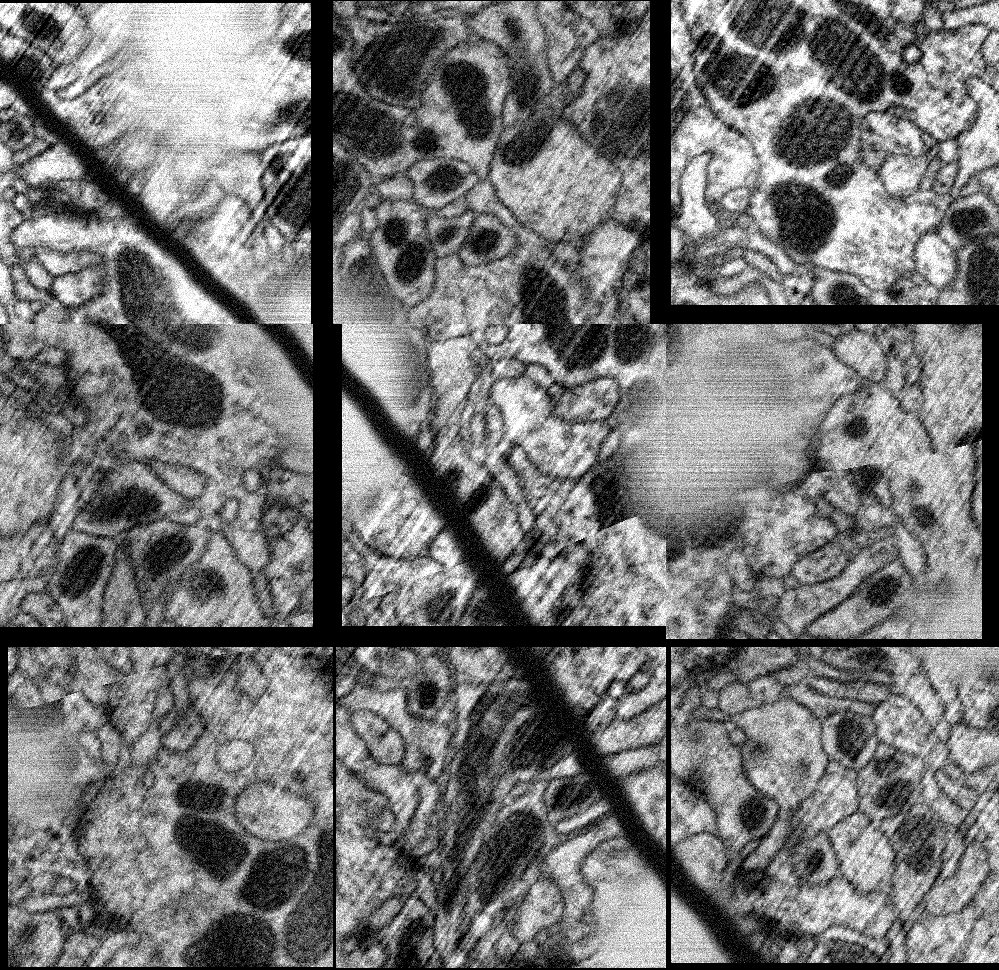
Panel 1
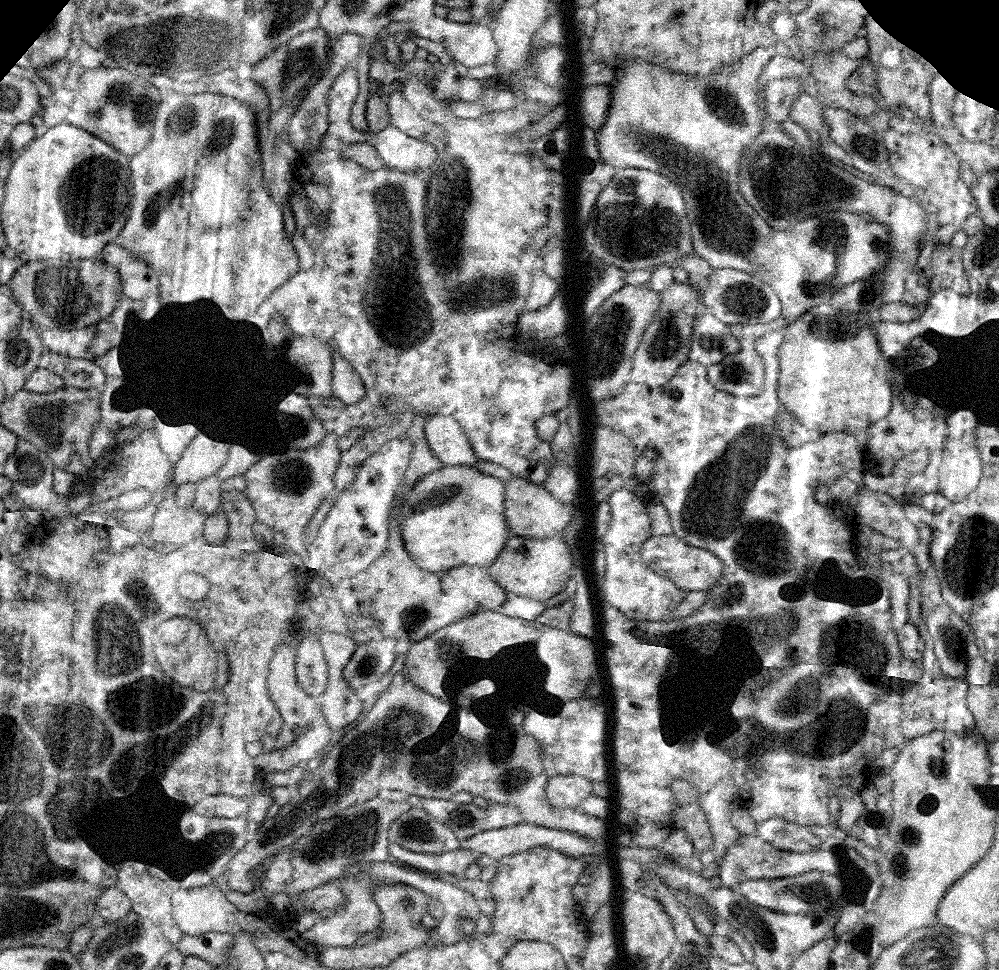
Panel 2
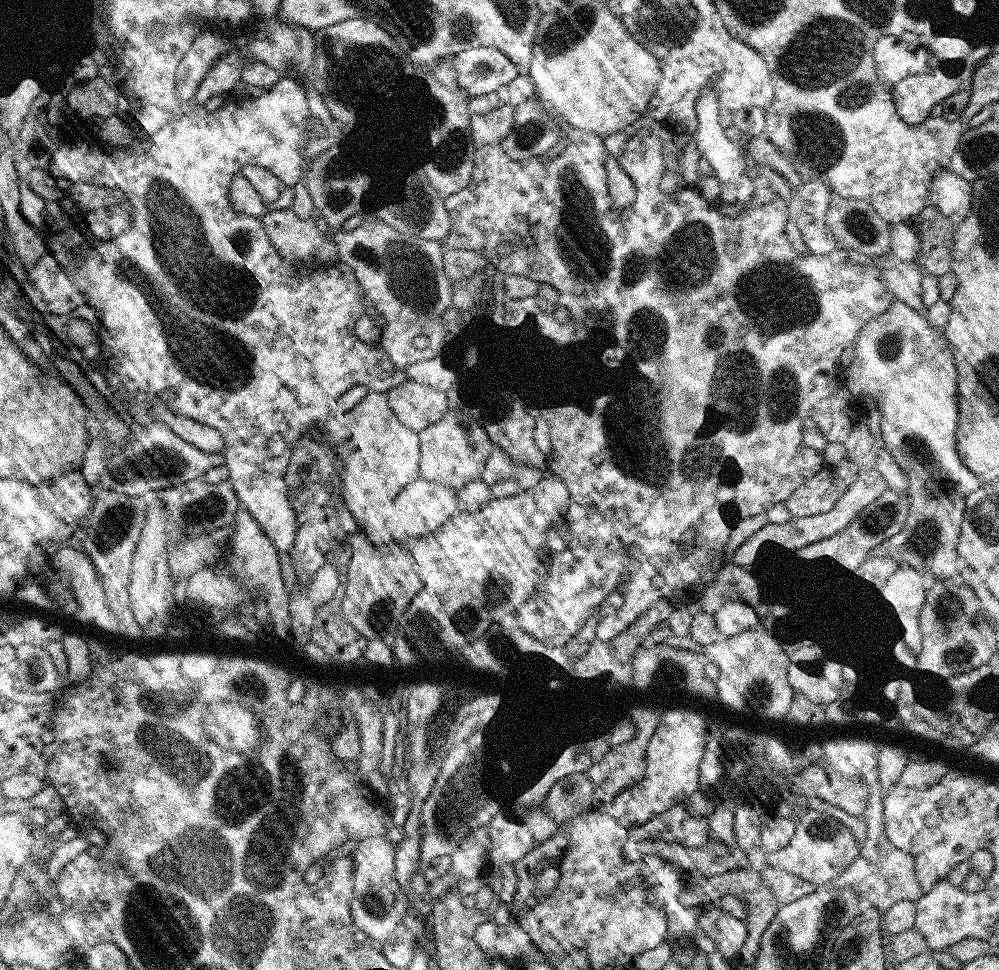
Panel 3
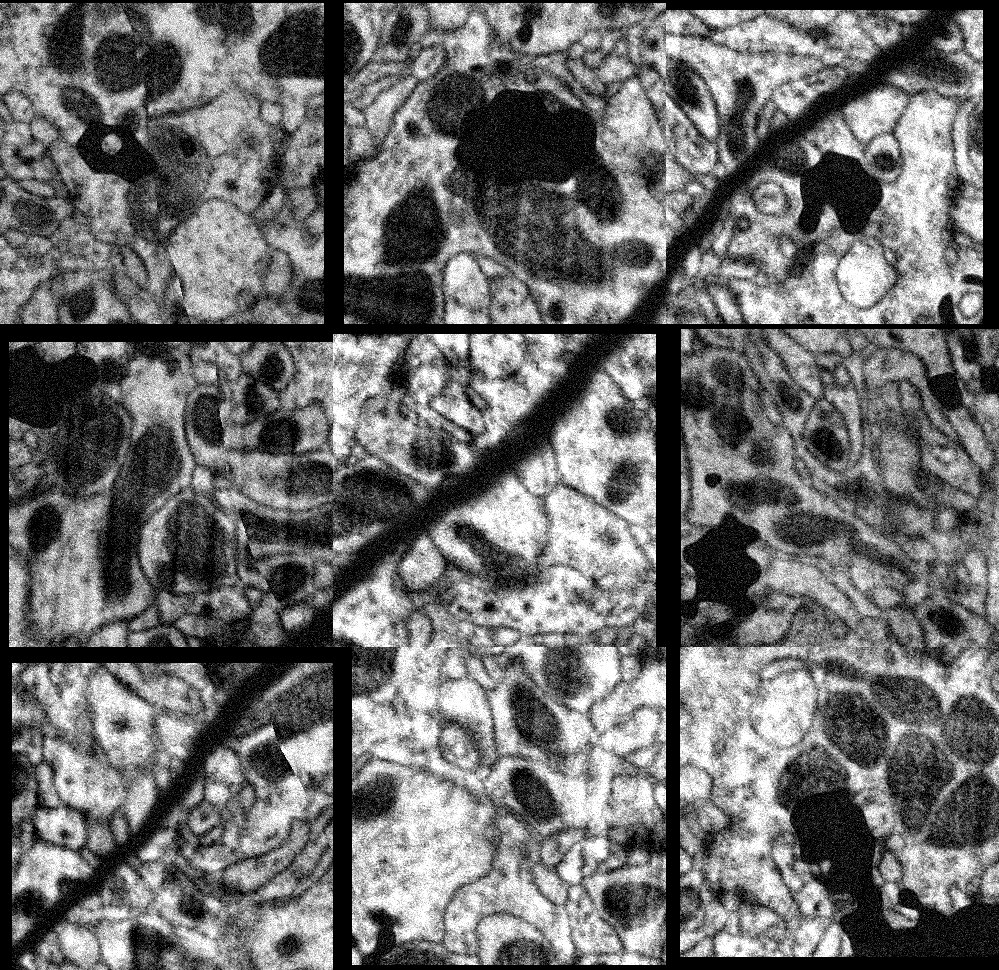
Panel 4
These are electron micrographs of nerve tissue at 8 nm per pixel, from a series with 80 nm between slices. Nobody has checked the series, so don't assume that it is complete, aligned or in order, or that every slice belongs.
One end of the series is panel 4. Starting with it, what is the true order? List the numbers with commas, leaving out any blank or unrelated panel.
4, 2, 1, 3

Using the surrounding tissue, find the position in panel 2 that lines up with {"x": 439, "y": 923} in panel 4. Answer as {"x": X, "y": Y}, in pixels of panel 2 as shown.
{"x": 134, "y": 244}

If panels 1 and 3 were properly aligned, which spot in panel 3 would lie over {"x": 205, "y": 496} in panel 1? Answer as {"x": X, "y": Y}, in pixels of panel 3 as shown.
{"x": 232, "y": 460}

